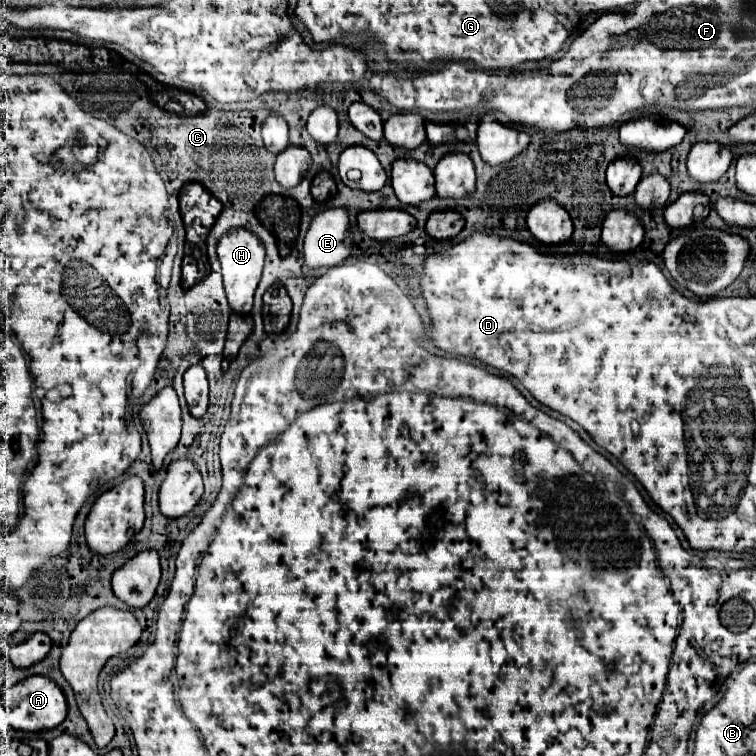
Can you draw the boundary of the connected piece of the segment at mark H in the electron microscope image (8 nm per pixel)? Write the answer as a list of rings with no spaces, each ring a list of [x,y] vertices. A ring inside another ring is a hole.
[[[231,230],[229,234],[225,234],[219,240],[217,254],[219,254],[221,268],[223,268],[223,286],[225,286],[225,292],[227,292],[229,306],[235,314],[247,316],[253,308],[253,294],[255,294],[255,288],[261,280],[265,248],[255,234],[251,234],[247,230]]]

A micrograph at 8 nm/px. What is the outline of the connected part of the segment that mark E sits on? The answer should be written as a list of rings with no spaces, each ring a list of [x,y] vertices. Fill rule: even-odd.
[[[329,208],[319,212],[305,236],[303,260],[311,270],[333,268],[343,264],[351,254],[349,218],[345,208]]]

